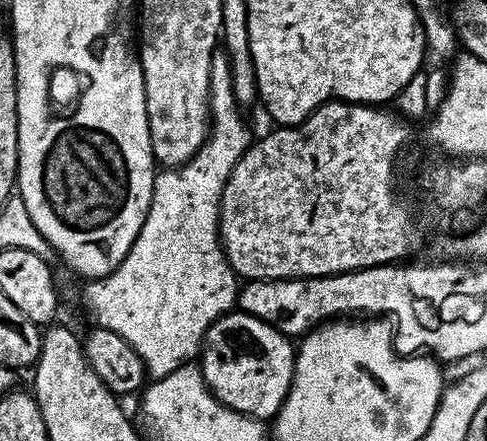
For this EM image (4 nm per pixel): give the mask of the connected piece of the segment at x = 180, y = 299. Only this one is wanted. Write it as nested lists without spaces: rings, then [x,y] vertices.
[[[217,50],[212,53],[212,65],[210,66],[210,99],[208,100],[208,110],[210,113],[210,135],[208,141],[198,150],[198,154],[194,154],[194,158],[190,162],[186,162],[180,168],[169,168],[160,170],[156,173],[156,181],[154,182],[154,190],[152,191],[152,201],[150,202],[150,210],[144,219],[142,230],[138,234],[138,238],[134,238],[134,246],[130,246],[130,250],[126,254],[126,258],[122,258],[122,262],[112,273],[103,278],[93,279],[84,290],[84,304],[92,311],[92,316],[96,319],[95,323],[101,328],[113,331],[125,339],[137,352],[138,357],[144,363],[144,369],[147,375],[153,381],[160,380],[164,375],[173,373],[174,370],[186,363],[195,361],[202,351],[204,343],[204,335],[210,330],[210,326],[218,318],[222,318],[228,312],[233,311],[238,304],[238,277],[232,271],[230,262],[224,253],[224,245],[220,243],[220,203],[222,202],[222,194],[226,190],[226,182],[230,178],[230,174],[234,170],[234,166],[238,166],[238,162],[242,158],[242,154],[248,151],[253,143],[254,135],[248,129],[248,124],[244,121],[241,105],[236,103],[234,98],[234,86],[232,85],[232,71],[230,70],[230,58],[227,52]]]

